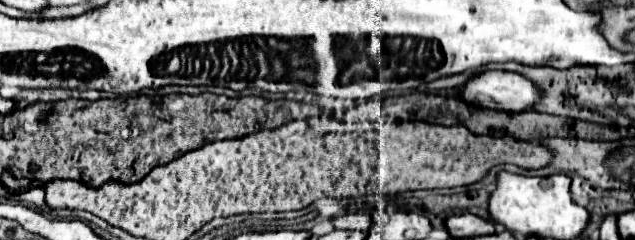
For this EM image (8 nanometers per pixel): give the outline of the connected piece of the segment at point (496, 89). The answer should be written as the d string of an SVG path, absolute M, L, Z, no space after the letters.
M487 70L469 80L461 88L461 96L483 108L523 112L539 102L543 88L517 72Z

